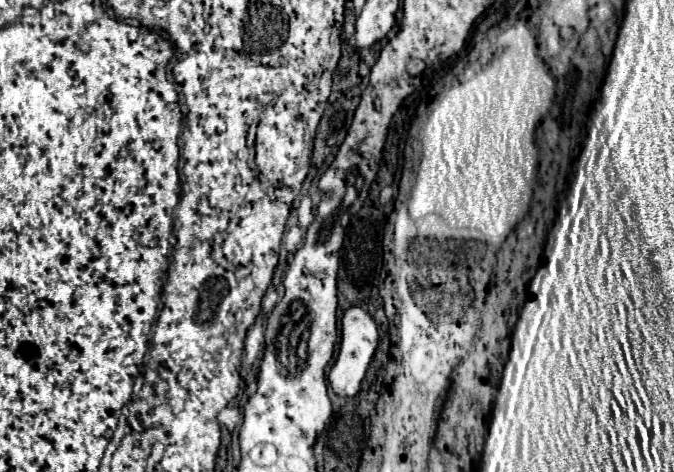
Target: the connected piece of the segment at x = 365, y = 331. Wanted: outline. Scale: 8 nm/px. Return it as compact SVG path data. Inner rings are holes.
M350 306L346 308L342 316L342 344L340 344L340 354L328 374L328 382L332 390L338 396L356 396L360 390L360 382L366 376L366 370L370 366L370 360L378 348L378 326L372 318L370 312L362 310L360 306Z

